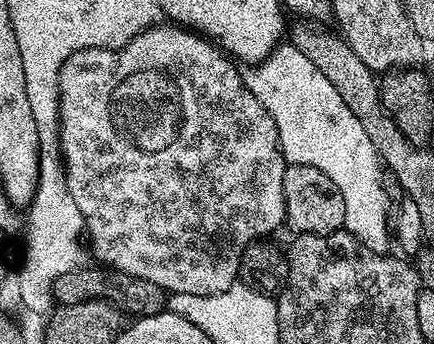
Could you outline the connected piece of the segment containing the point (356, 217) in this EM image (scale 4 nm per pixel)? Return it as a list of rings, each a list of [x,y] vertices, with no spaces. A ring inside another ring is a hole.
[[[289,42],[279,44],[267,60],[253,65],[244,79],[251,94],[268,114],[272,114],[278,131],[278,146],[286,163],[324,170],[324,174],[336,182],[336,190],[344,194],[345,231],[351,232],[368,250],[389,253],[392,224],[389,219],[386,221],[388,201],[386,184],[382,180],[384,168],[364,126],[360,126],[352,110],[344,106],[344,98],[336,94],[332,82]]]

